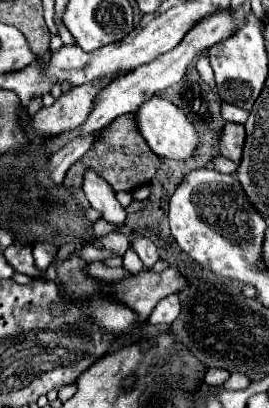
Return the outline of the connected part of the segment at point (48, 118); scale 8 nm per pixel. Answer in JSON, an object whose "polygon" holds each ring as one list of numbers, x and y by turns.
{"polygon":[[81,85,71,87,63,93,51,107,41,107,29,121,31,129,37,131,39,137,59,135,63,131,75,129,87,119,91,109,91,101,95,93,99,93,103,85]]}

